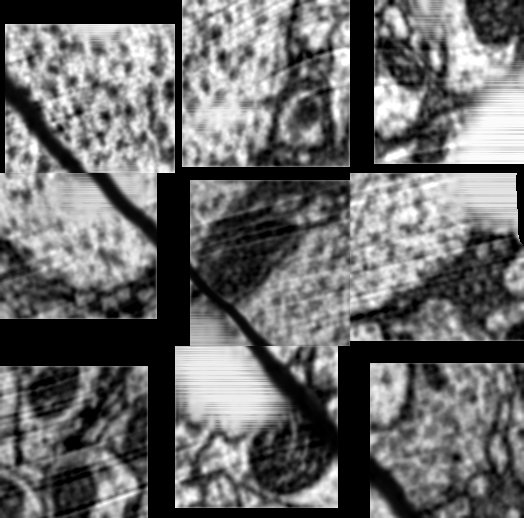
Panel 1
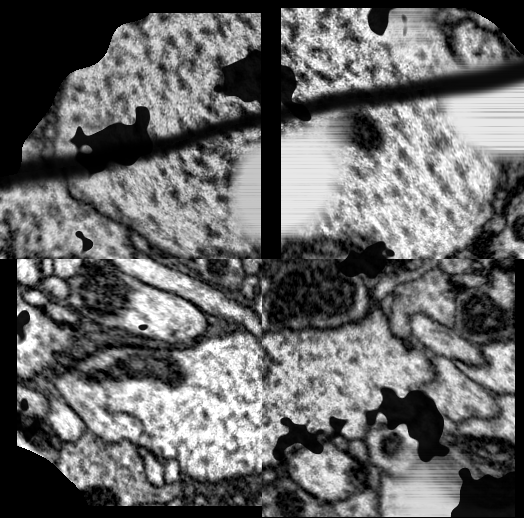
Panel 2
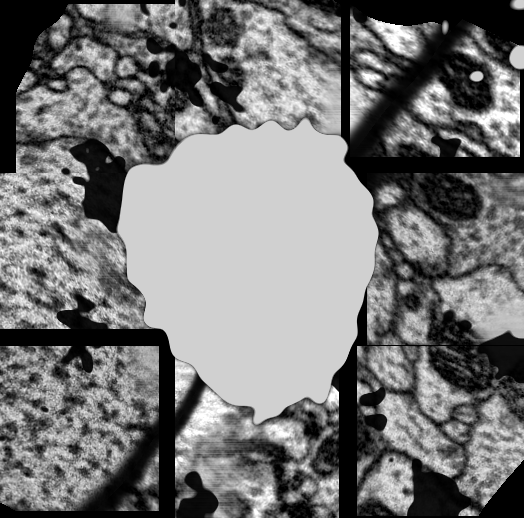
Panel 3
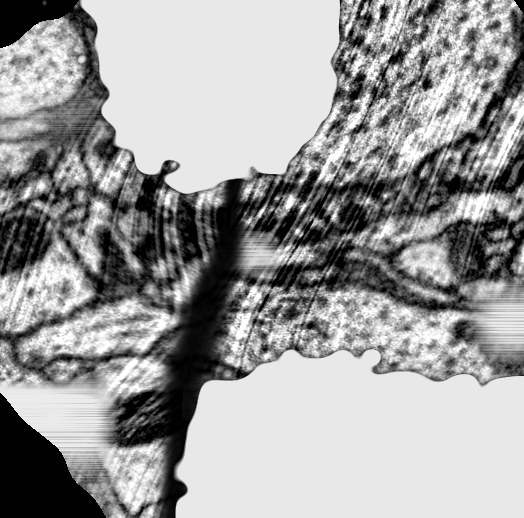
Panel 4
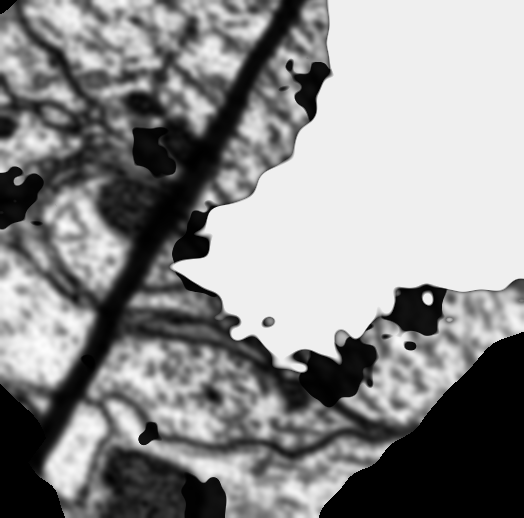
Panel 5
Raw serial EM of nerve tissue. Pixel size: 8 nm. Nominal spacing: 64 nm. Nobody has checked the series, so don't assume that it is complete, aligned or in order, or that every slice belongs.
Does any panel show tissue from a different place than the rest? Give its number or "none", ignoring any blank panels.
5

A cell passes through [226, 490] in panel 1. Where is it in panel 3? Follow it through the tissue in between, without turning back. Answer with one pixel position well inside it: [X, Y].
[454, 429]

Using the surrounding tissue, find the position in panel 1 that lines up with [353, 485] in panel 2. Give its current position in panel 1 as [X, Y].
[329, 386]

